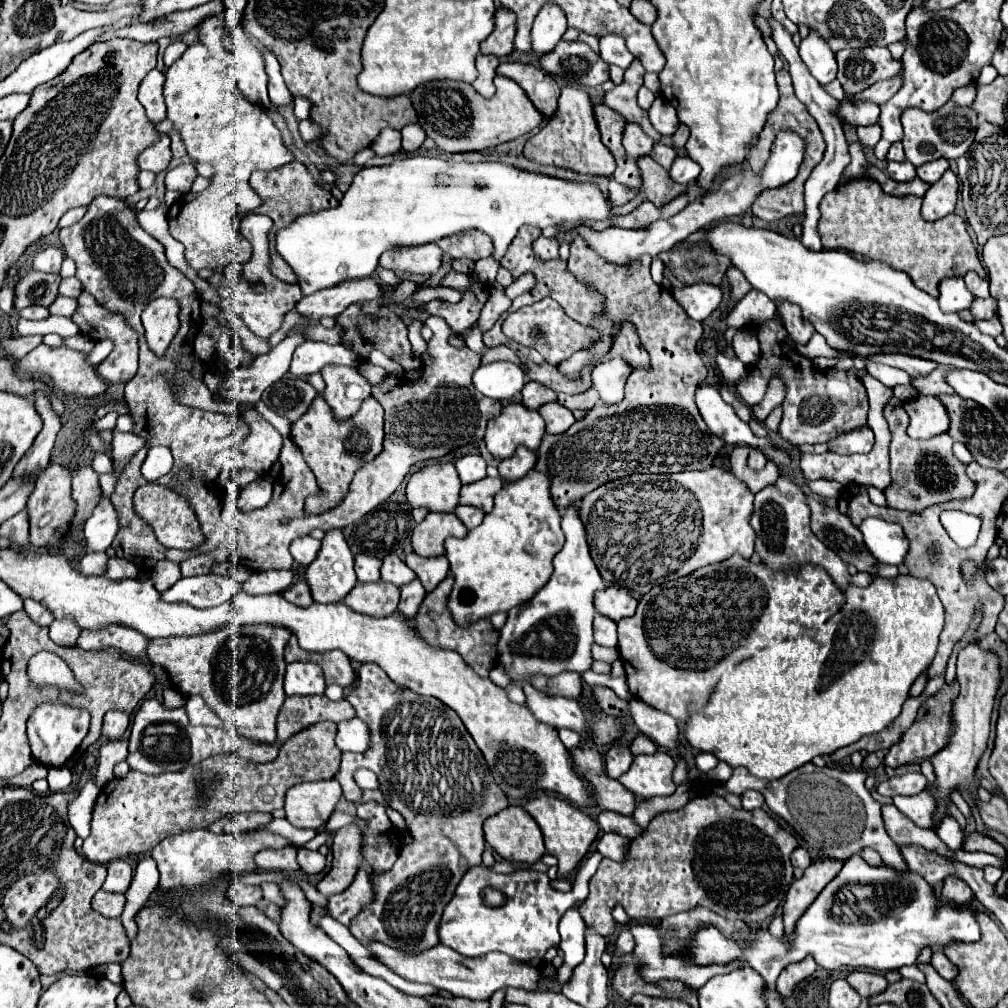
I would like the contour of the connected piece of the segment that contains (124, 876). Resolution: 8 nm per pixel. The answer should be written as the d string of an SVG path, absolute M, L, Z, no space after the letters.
M117 860L117 862L109 862L107 864L107 880L103 884L103 890L107 892L127 892L127 888L131 886L133 880L133 868L131 864Z

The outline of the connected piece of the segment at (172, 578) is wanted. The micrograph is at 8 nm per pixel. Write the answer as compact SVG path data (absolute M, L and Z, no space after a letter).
M169 560L157 562L157 566L155 566L153 574L151 574L153 586L155 586L157 590L169 590L179 578L181 578L179 564L177 564L177 562L169 562Z

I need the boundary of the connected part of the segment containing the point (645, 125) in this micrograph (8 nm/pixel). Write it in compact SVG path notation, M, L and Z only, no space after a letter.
M635 58L631 62L631 66L625 70L623 84L619 84L611 92L607 92L603 102L609 108L613 108L615 112L619 112L621 116L625 116L627 122L637 122L643 128L643 132L647 132L655 142L659 142L661 134L651 126L649 114L645 110L641 110L637 104L637 92L643 86L643 74L645 74L643 64Z

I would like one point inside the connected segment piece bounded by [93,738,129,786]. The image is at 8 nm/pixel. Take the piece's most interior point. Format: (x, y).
(111, 752)

